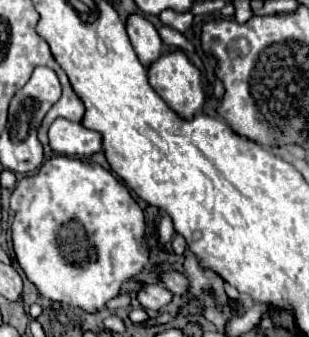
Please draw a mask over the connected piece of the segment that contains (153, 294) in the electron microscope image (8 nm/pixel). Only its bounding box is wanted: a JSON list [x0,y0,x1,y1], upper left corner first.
[137,282,173,310]

